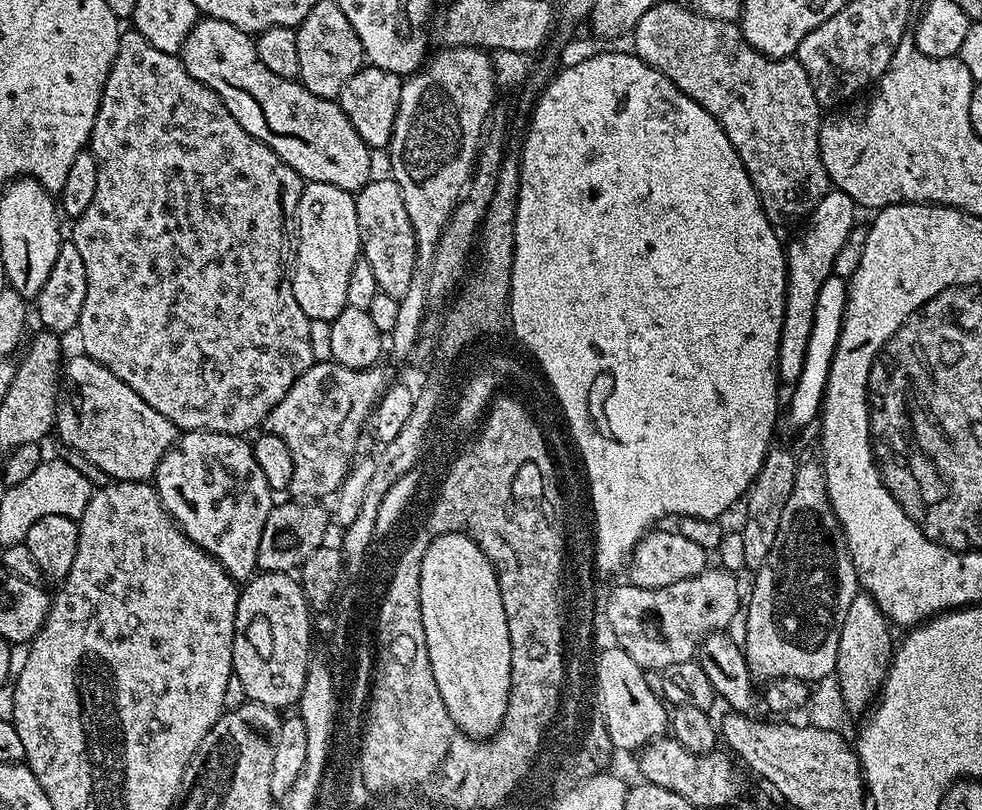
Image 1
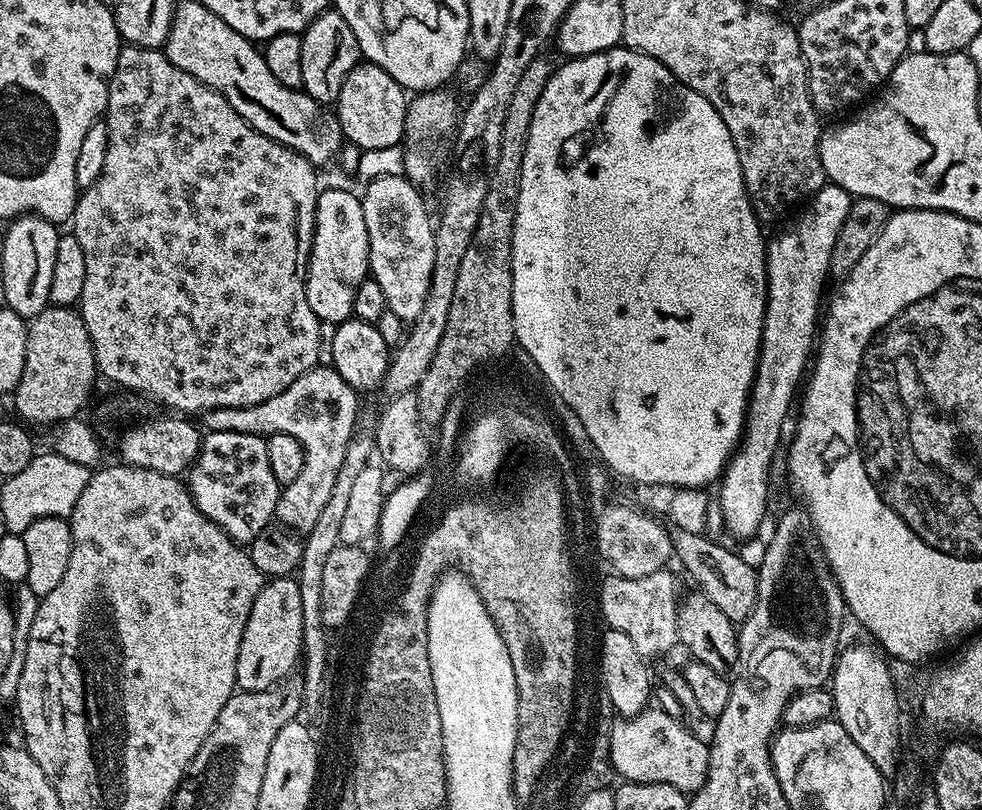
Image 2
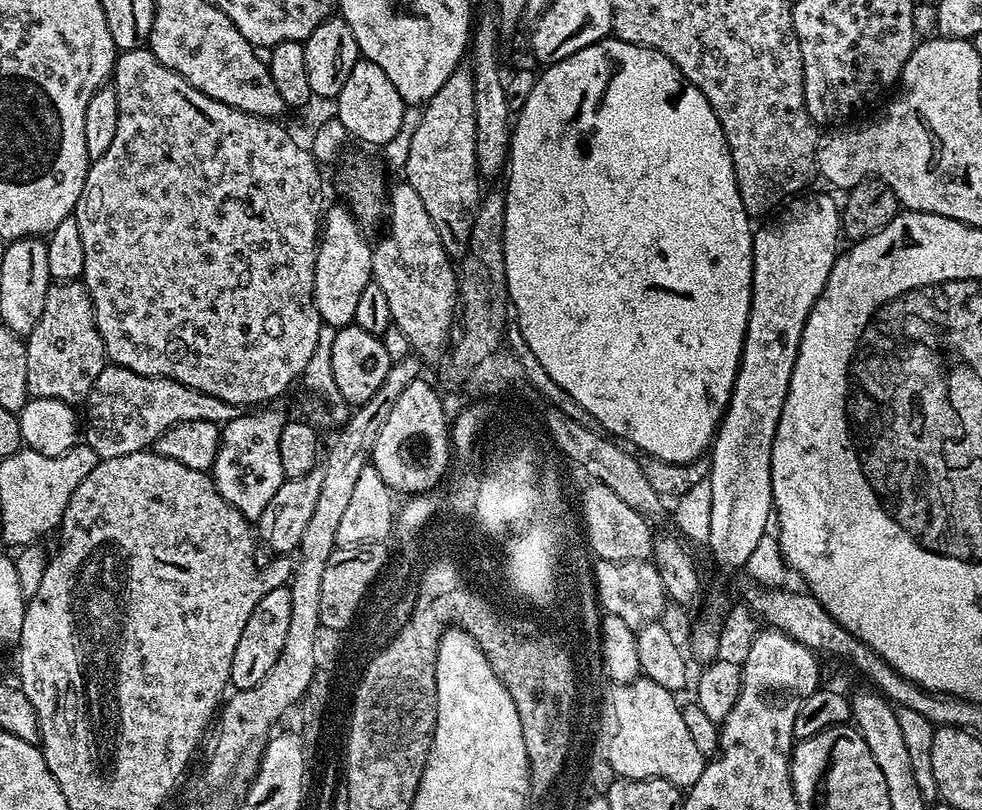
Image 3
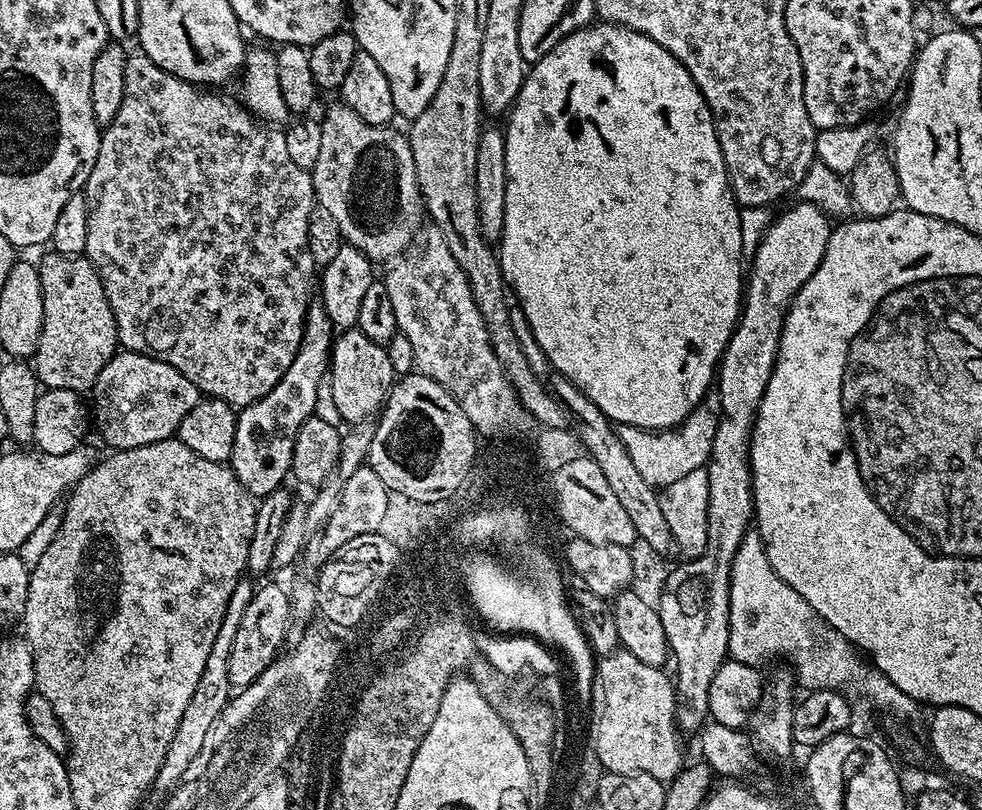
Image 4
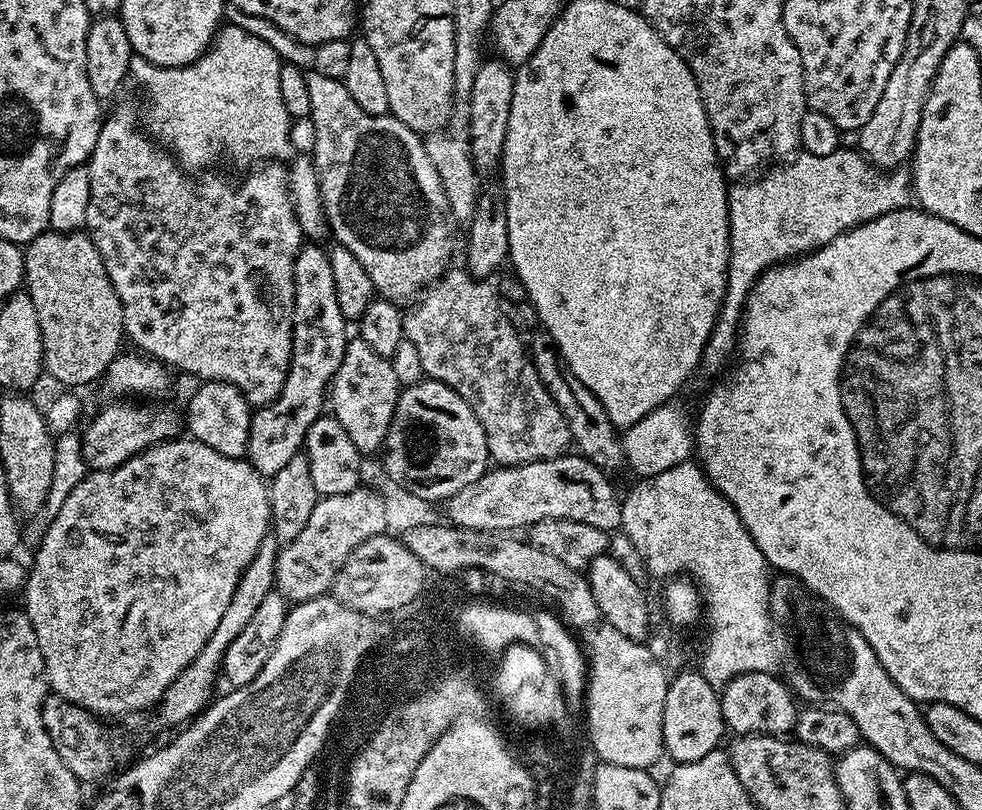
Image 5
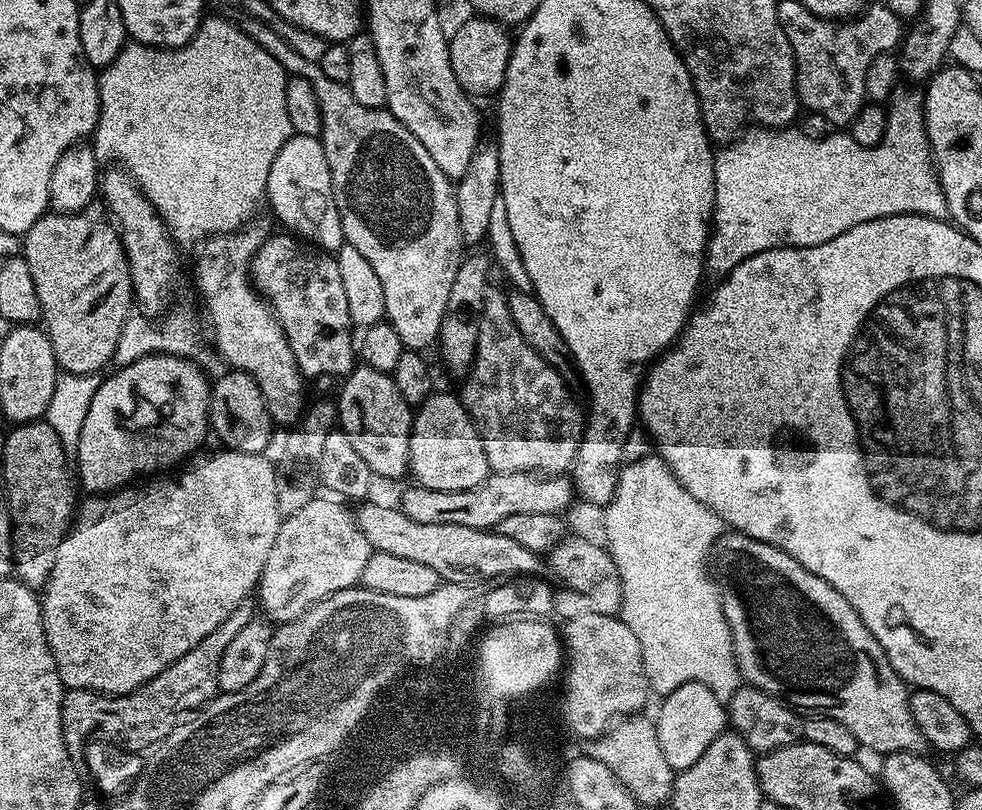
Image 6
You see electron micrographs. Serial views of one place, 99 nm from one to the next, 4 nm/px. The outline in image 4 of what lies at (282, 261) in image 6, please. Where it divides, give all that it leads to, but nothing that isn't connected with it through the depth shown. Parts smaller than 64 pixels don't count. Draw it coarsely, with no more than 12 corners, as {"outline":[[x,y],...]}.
{"outline":[[309,303],[290,370],[239,409],[230,466],[254,498],[289,479],[334,329]]}

